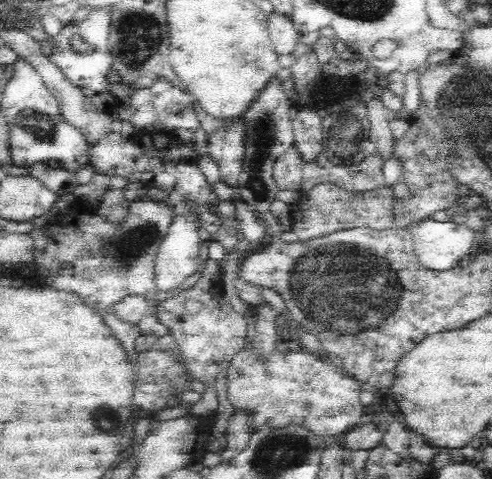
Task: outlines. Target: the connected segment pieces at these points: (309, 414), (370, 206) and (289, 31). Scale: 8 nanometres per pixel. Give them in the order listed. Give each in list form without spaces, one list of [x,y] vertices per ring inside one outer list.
[[[250,346],[244,348],[230,362],[228,368],[228,400],[235,410],[246,410],[253,415],[250,431],[254,432],[260,425],[268,423],[274,427],[287,424],[299,424],[318,436],[335,436],[340,438],[348,430],[362,424],[369,411],[360,404],[362,387],[353,377],[342,371],[338,362],[319,358],[319,354],[308,354],[304,350],[294,350],[286,354],[274,352],[264,363],[252,353]]]
[[[318,183],[308,192],[304,191],[290,211],[291,230],[298,241],[306,242],[318,237],[328,236],[334,232],[350,228],[370,228],[386,230],[393,226],[395,220],[393,211],[393,190],[389,186],[381,186],[369,191],[346,191],[332,183]]]
[[[273,13],[269,16],[267,29],[272,48],[279,57],[288,56],[296,50],[300,36],[290,18]]]

